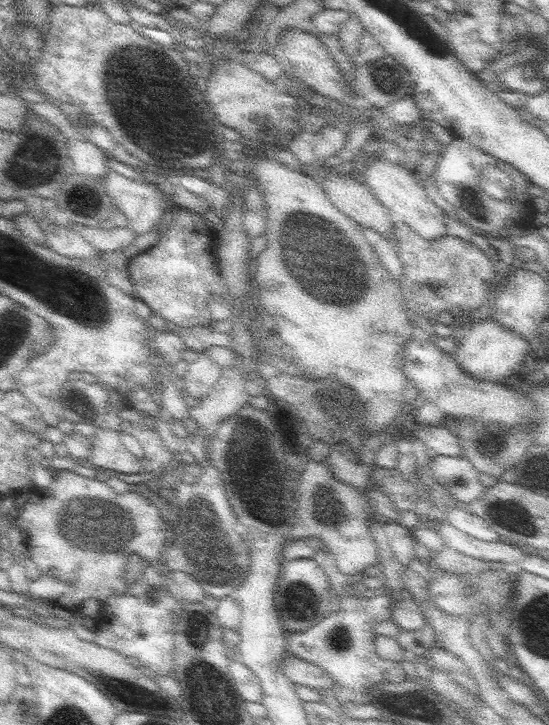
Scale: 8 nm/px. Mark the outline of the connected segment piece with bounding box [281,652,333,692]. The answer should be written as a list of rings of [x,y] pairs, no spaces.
[[[289,652],[281,660],[281,670],[293,686],[303,686],[303,688],[317,690],[317,692],[333,688],[333,680],[329,678],[329,674],[325,670],[321,670],[319,666],[309,664],[305,660],[299,660],[299,658],[291,656]]]

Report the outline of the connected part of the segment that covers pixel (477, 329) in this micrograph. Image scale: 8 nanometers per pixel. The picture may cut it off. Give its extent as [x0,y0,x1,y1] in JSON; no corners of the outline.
[453,318,531,384]

